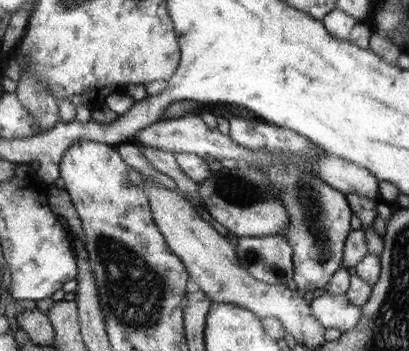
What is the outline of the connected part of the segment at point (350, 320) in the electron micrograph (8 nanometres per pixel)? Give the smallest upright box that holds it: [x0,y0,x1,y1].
[311,294,363,333]

